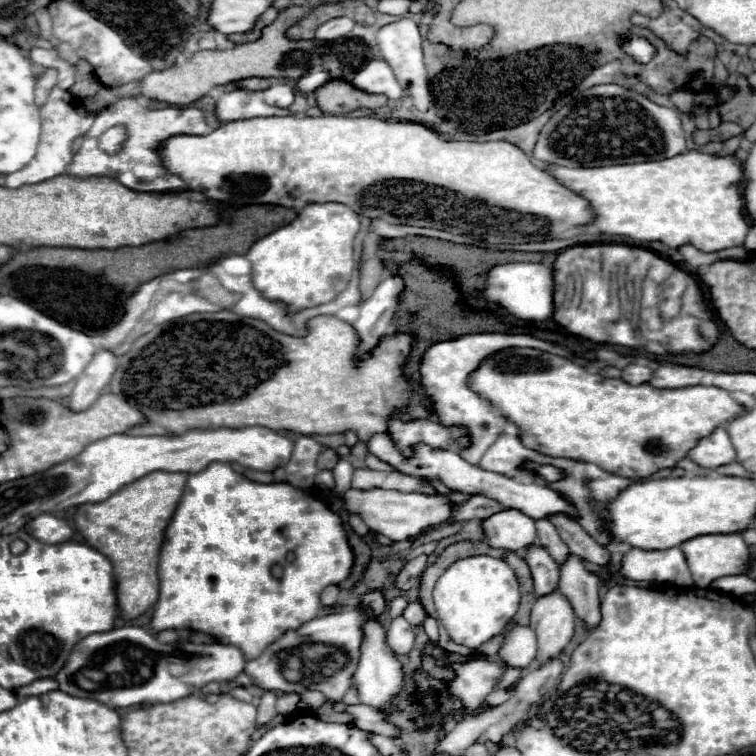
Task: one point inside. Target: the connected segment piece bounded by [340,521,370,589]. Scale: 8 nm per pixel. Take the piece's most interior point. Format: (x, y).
(361, 551)

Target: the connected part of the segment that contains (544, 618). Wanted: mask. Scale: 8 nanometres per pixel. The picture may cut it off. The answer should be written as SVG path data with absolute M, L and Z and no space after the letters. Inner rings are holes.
M560 591L538 597L532 607L530 629L538 635L538 663L556 657L572 639L576 615Z

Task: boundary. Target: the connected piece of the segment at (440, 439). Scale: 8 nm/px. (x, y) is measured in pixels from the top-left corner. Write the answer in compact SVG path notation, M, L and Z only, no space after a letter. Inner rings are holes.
M388 417L388 435L404 457L414 455L416 443L426 443L432 449L466 449L470 447L470 431L460 425L442 425L430 419L410 419Z

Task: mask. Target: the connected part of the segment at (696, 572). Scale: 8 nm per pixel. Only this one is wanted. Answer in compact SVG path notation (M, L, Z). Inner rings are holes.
M716 533L716 535L698 535L680 545L684 551L686 563L690 567L690 573L694 577L696 587L708 587L714 579L724 575L738 575L746 571L746 565L750 561L748 545L744 543L740 533Z

